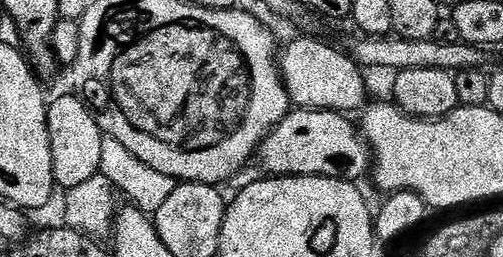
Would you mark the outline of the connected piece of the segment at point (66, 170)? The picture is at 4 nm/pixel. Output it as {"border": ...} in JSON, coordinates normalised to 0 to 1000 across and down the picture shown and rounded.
{"border":[[[139,358],[123,381],[97,397],[93,451],[97,525],[101,529],[101,654],[105,704],[123,743],[135,747],[157,716],[181,700],[201,673],[203,564],[209,525],[201,518],[183,428],[171,412],[151,362]]]}

